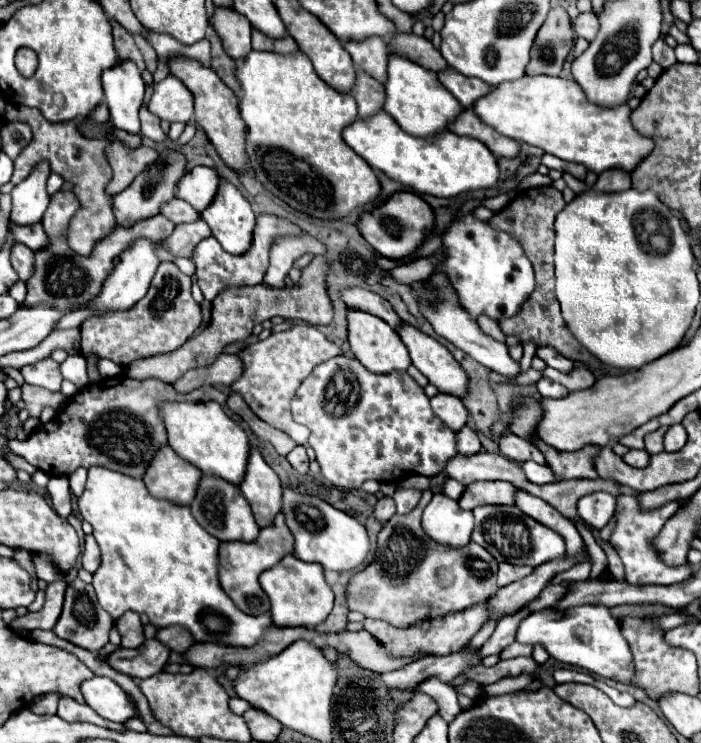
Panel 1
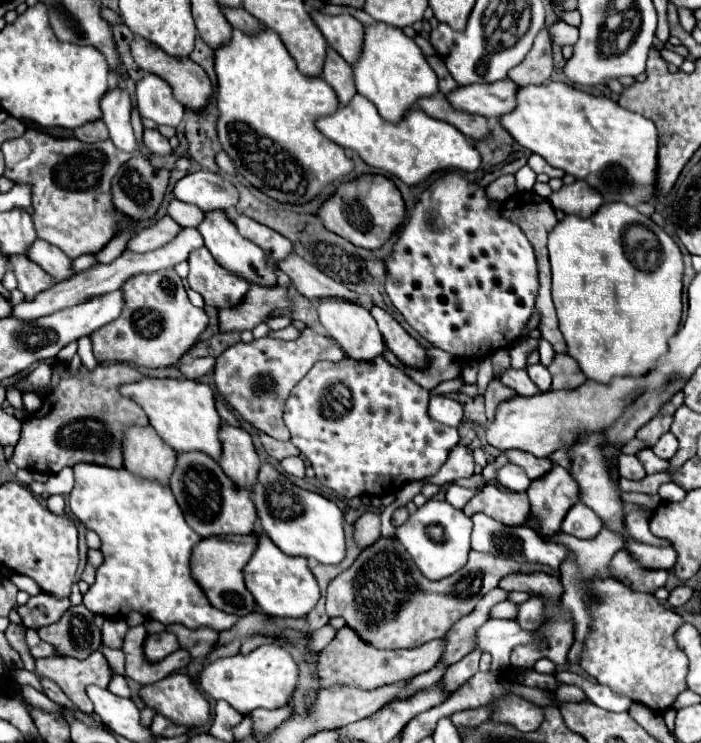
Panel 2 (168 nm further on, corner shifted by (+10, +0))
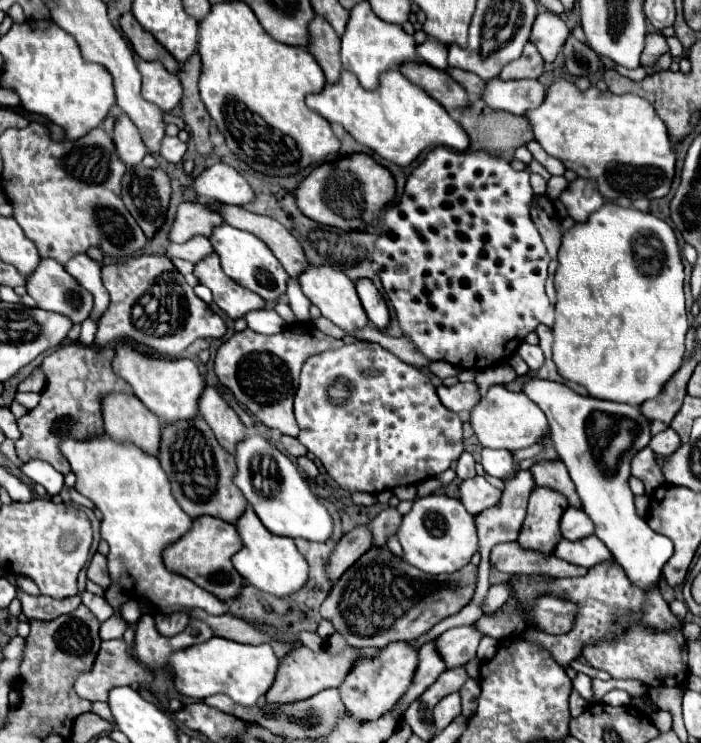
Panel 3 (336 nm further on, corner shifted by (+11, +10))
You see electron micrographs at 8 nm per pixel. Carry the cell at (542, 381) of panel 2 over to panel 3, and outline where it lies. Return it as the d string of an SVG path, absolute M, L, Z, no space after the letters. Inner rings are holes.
M523 344L517 352L519 352L519 356L527 362L527 366L529 366L531 370L539 370L539 368L543 366L543 362L545 362L545 356L543 356L543 352L541 352L539 346Z

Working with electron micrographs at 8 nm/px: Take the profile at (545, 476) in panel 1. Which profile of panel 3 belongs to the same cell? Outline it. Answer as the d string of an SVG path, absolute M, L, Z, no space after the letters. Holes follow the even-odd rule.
M483 448L481 464L483 464L485 472L495 478L505 478L505 476L513 474L513 454L509 450Z

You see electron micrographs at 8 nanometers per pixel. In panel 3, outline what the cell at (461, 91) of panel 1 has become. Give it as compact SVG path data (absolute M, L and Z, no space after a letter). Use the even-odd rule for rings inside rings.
M491 78L485 82L483 102L493 110L505 110L511 114L525 114L525 110L537 106L545 98L545 86L539 80L501 80Z

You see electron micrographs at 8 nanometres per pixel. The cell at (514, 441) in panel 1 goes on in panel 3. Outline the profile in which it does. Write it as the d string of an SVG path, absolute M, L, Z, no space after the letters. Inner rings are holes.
M543 460L543 462L535 462L531 468L533 472L533 480L537 486L545 486L545 488L553 488L561 494L567 496L569 506L577 506L579 508L579 498L577 492L573 490L573 480L569 478L569 472L565 470L565 464L561 460Z

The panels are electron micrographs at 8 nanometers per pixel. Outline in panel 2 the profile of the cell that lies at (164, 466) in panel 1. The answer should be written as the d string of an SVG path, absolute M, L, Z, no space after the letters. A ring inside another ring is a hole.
M152 426L126 428L122 456L126 470L160 484L168 484L176 466L176 452L154 432Z

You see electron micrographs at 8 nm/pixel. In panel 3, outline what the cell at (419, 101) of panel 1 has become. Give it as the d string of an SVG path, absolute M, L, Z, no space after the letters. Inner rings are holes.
M359 2L351 10L351 18L347 22L347 30L341 38L341 60L343 68L351 70L363 88L375 90L379 88L379 78L387 70L401 68L407 62L421 64L423 60L417 56L417 44L411 34L407 34L401 26L397 24L385 24L379 20L371 10L367 2Z

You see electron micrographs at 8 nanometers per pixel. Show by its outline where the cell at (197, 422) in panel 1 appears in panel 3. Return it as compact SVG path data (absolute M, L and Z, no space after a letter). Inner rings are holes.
M127 344L117 346L113 360L113 372L131 384L135 396L161 420L161 422L183 422L199 416L199 398L205 390L205 378L199 374L193 360L165 360L133 350Z

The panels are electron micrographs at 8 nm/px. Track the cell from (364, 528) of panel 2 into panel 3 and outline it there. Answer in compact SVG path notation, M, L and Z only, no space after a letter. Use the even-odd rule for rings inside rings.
M357 526L351 532L347 532L335 552L329 558L329 566L327 566L327 574L329 578L335 582L337 578L341 578L341 574L355 562L355 558L359 558L361 554L365 554L365 550L369 550L369 546L373 544L373 536L369 532L367 526Z

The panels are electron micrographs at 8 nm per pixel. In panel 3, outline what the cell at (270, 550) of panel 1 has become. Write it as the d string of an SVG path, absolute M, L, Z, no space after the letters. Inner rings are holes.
M205 516L205 518L195 518L189 534L181 536L175 544L165 548L163 562L169 570L187 576L197 586L205 588L207 592L211 592L213 596L225 602L225 600L237 598L245 586L245 580L231 564L231 556L239 550L241 550L241 536L237 528L233 524Z

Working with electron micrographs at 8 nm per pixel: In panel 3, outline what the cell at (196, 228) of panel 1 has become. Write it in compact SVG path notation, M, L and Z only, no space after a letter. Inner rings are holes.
M193 236L189 242L183 242L183 244L169 242L167 250L165 250L165 256L167 258L183 258L183 260L189 260L189 262L195 264L203 256L207 256L209 252L213 252L211 242L205 236Z

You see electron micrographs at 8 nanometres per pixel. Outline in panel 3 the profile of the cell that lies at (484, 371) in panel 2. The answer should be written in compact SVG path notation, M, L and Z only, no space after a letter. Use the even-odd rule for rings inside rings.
M459 382L455 386L439 386L437 396L441 404L457 414L465 414L473 410L473 406L481 400L479 388L475 382Z

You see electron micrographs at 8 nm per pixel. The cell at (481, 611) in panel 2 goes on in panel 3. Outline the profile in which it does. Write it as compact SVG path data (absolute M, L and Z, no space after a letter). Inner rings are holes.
M437 638L431 642L425 642L419 650L419 666L415 670L415 678L413 684L409 686L407 694L403 696L403 700L399 700L399 714L403 714L407 710L407 706L419 698L419 694L423 694L435 680L437 676L445 670L445 660L437 650Z

